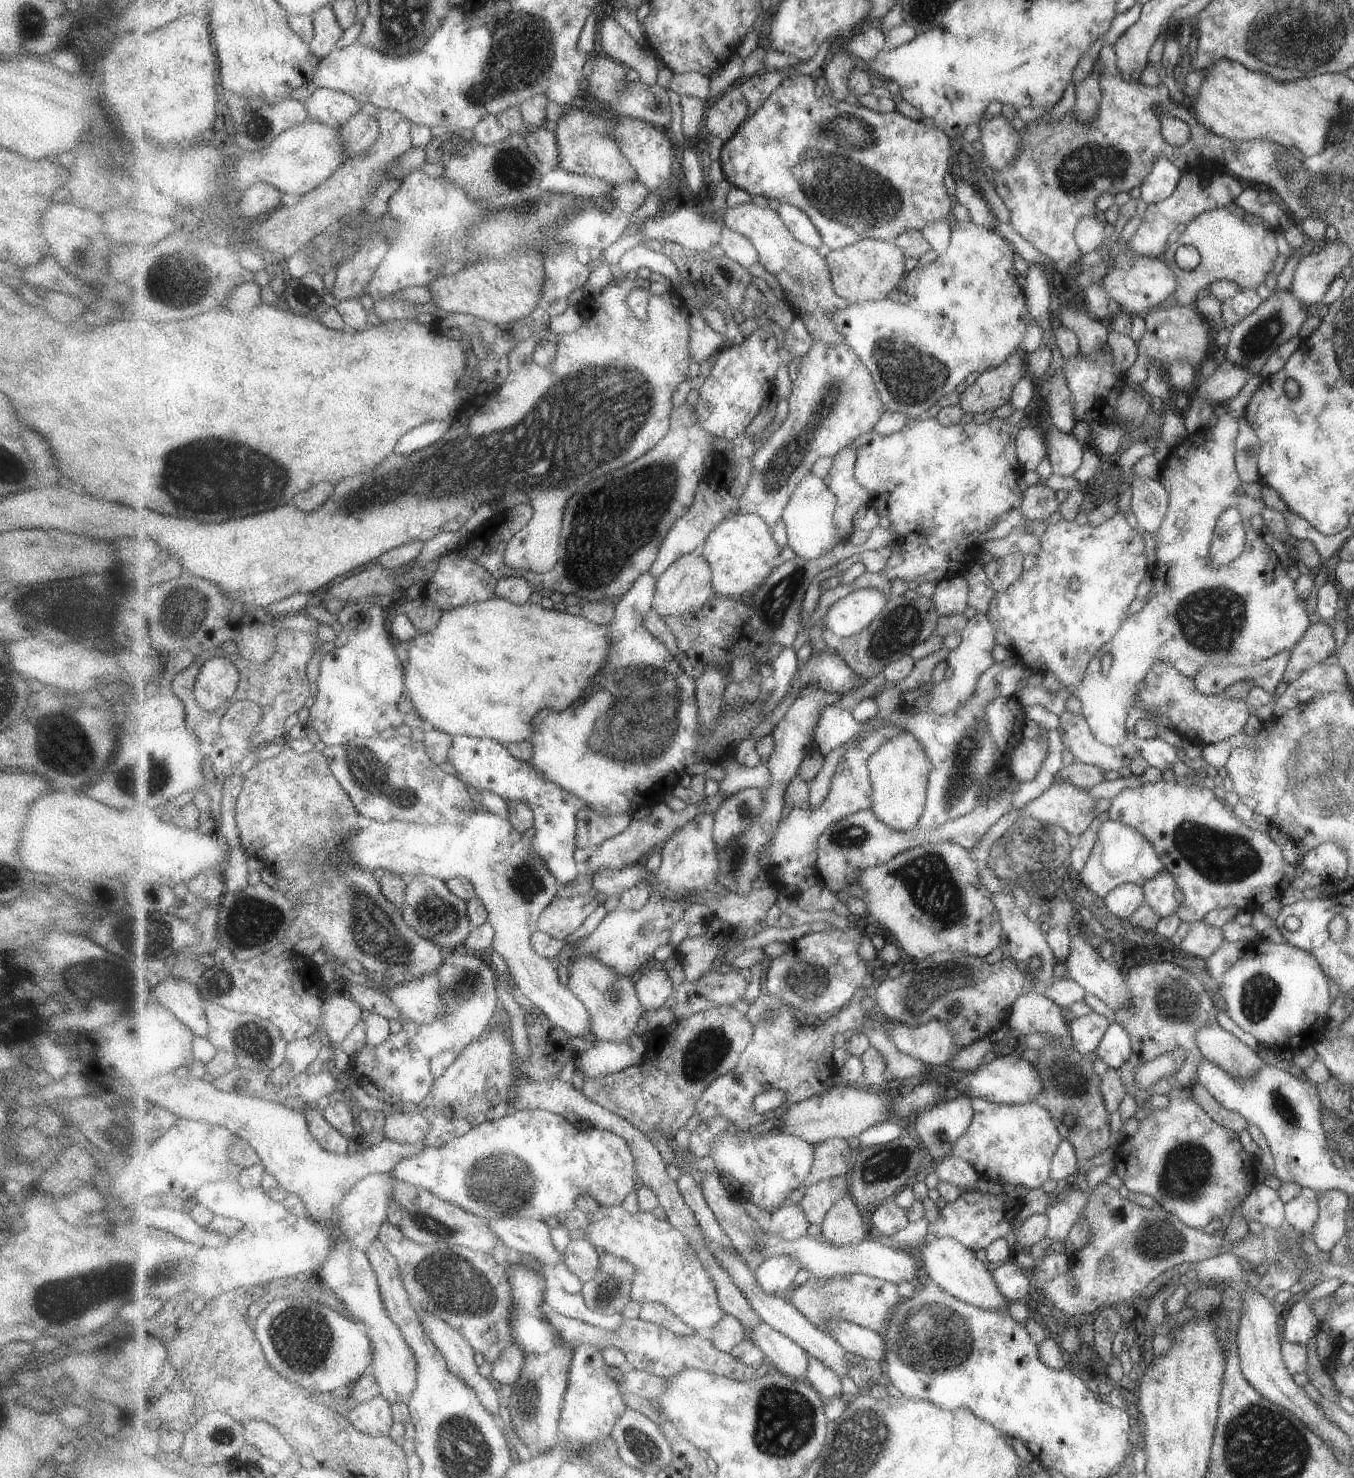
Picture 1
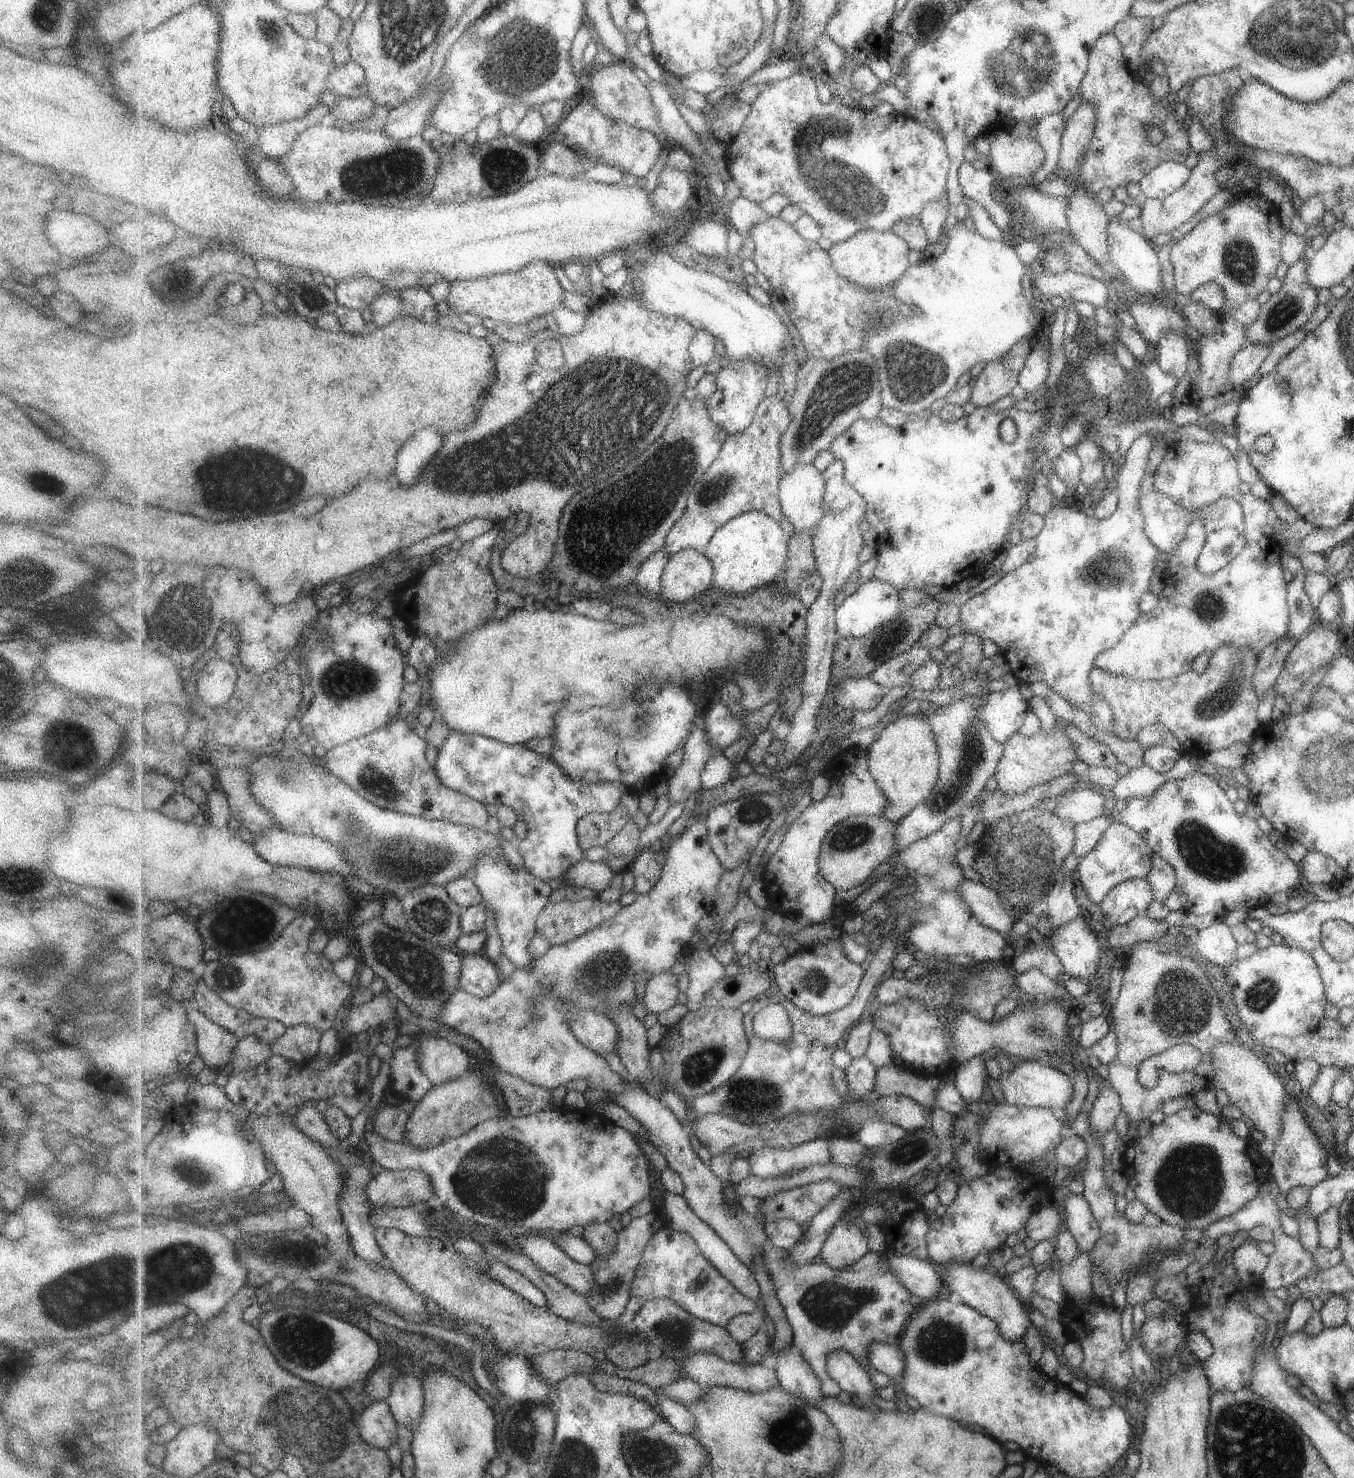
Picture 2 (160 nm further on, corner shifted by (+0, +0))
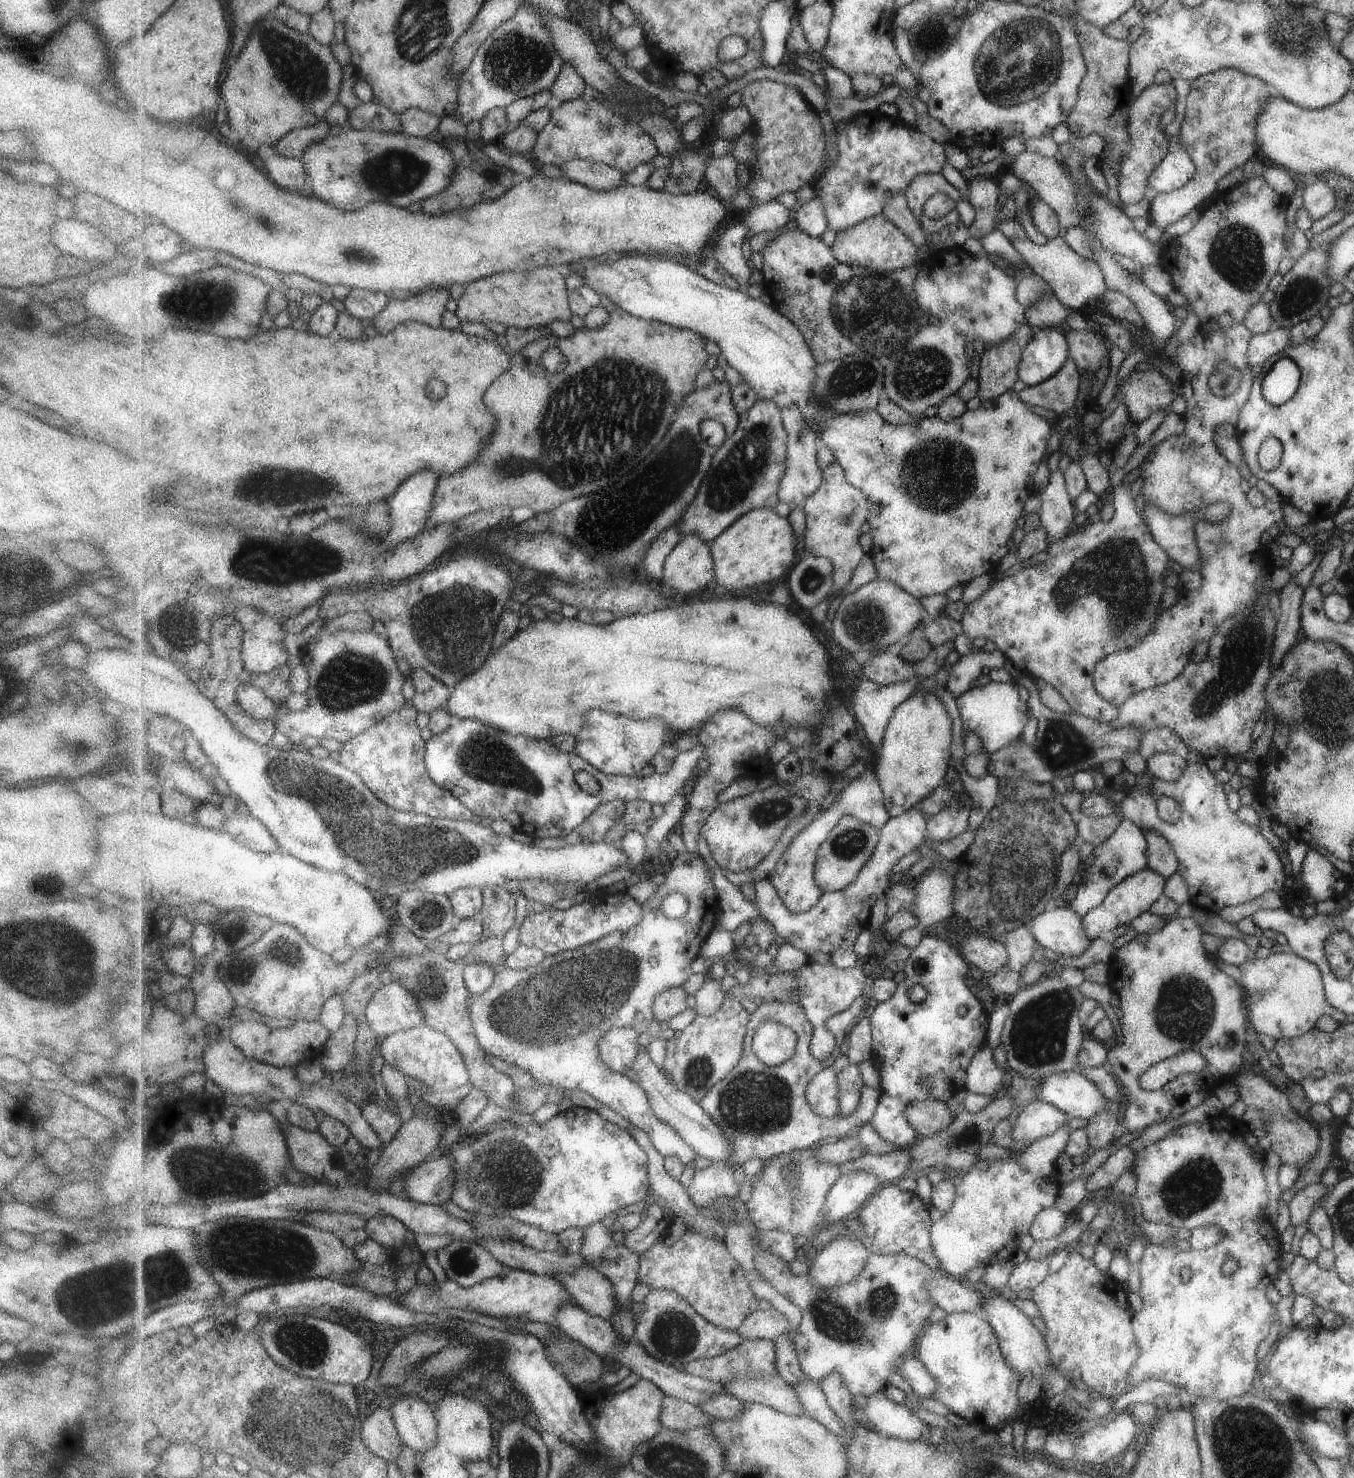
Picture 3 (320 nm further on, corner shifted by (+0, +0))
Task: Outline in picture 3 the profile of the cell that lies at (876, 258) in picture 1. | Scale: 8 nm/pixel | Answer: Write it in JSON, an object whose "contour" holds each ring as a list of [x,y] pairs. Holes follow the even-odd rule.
{"contour":[[[879,214],[857,223],[855,227],[839,231],[832,244],[832,251],[842,263],[861,265],[873,269],[875,273],[890,273],[911,267],[919,262],[920,257],[925,257],[925,253],[920,253],[917,247],[912,237],[907,236],[892,220]]]}

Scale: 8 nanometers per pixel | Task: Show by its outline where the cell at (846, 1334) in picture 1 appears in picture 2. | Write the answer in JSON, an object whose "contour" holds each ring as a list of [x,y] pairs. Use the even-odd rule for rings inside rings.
{"contour":[[[874,1342],[870,1346],[868,1362],[874,1369],[899,1379],[906,1371],[906,1356],[899,1346],[889,1343]]]}

